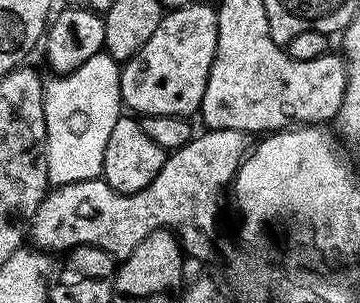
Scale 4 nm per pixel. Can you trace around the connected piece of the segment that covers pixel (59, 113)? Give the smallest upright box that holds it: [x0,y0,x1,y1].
[44,52,124,187]

